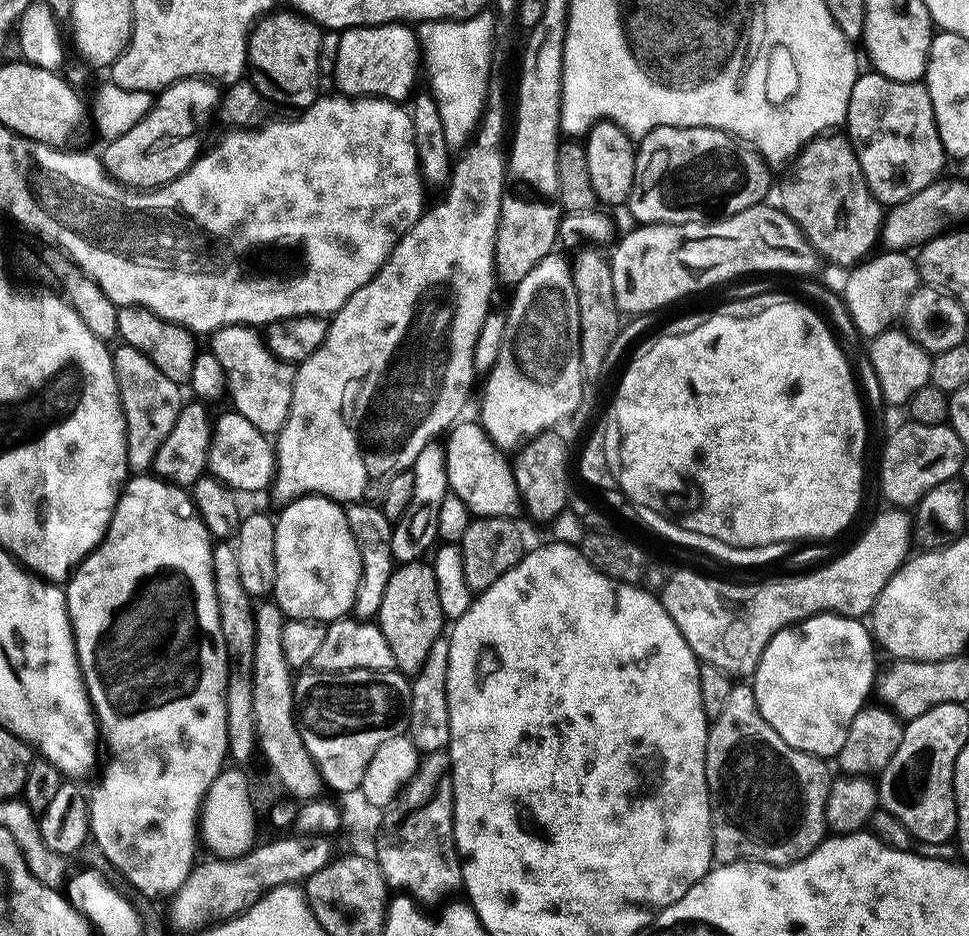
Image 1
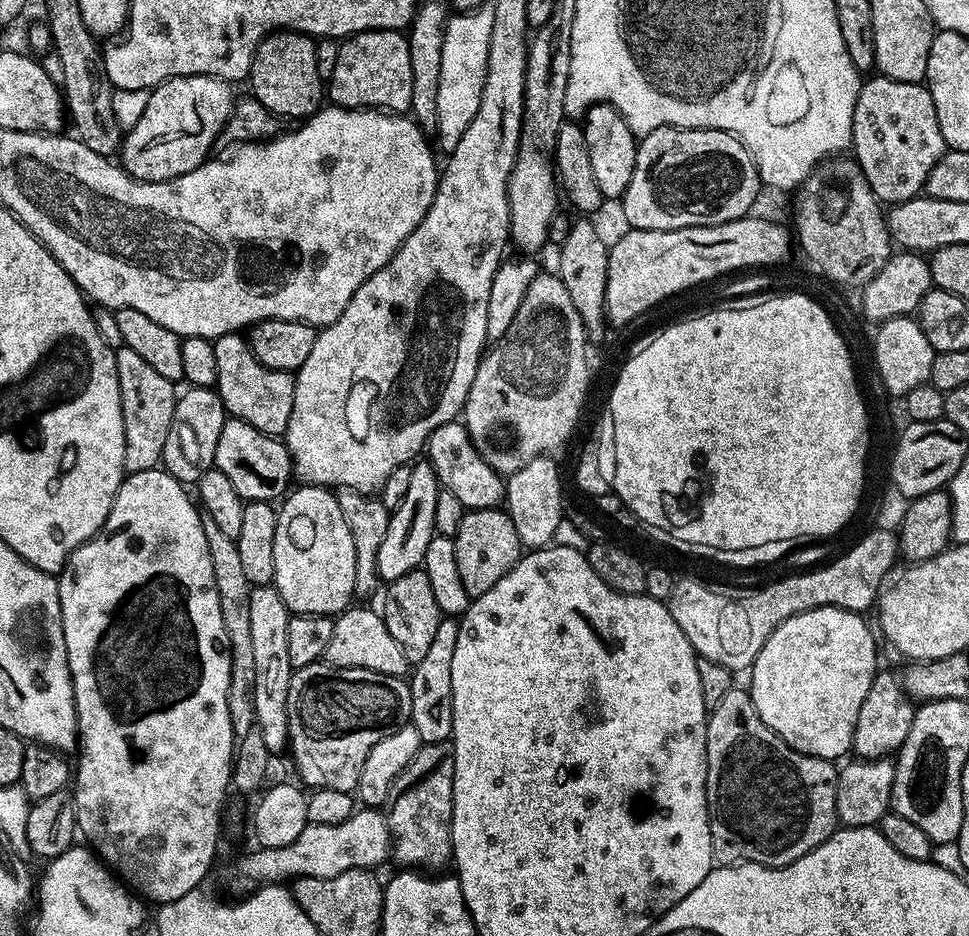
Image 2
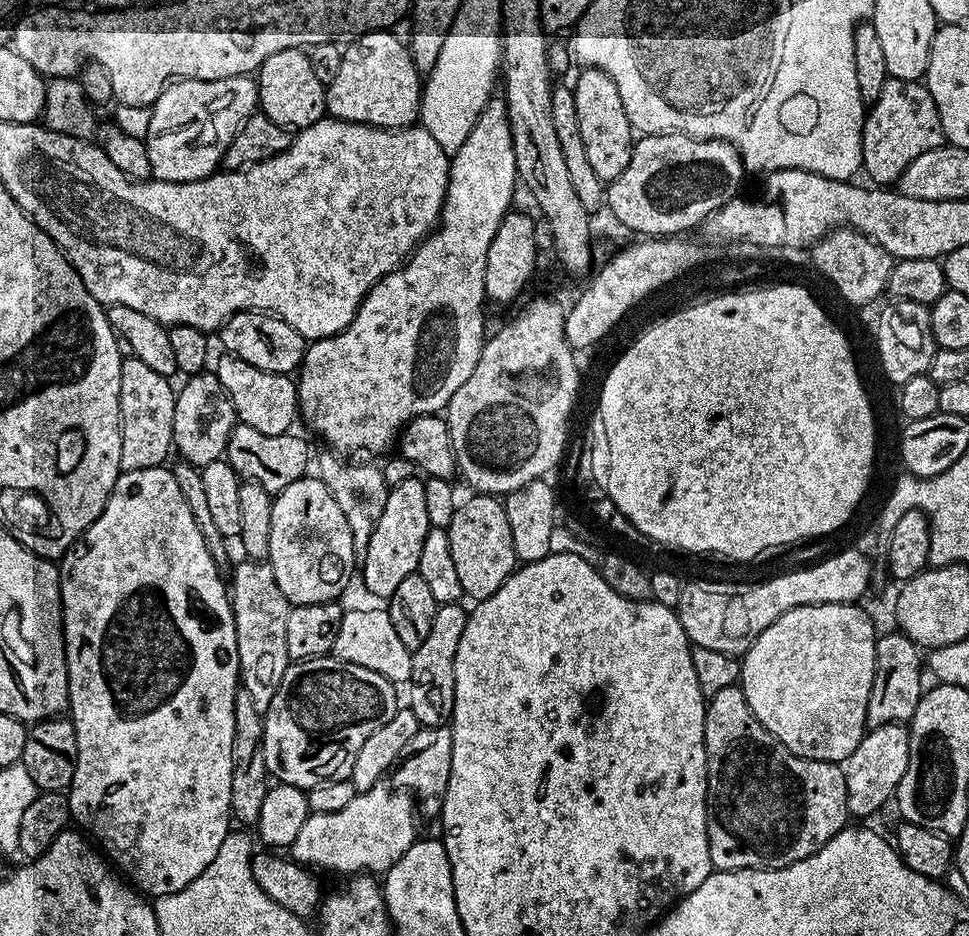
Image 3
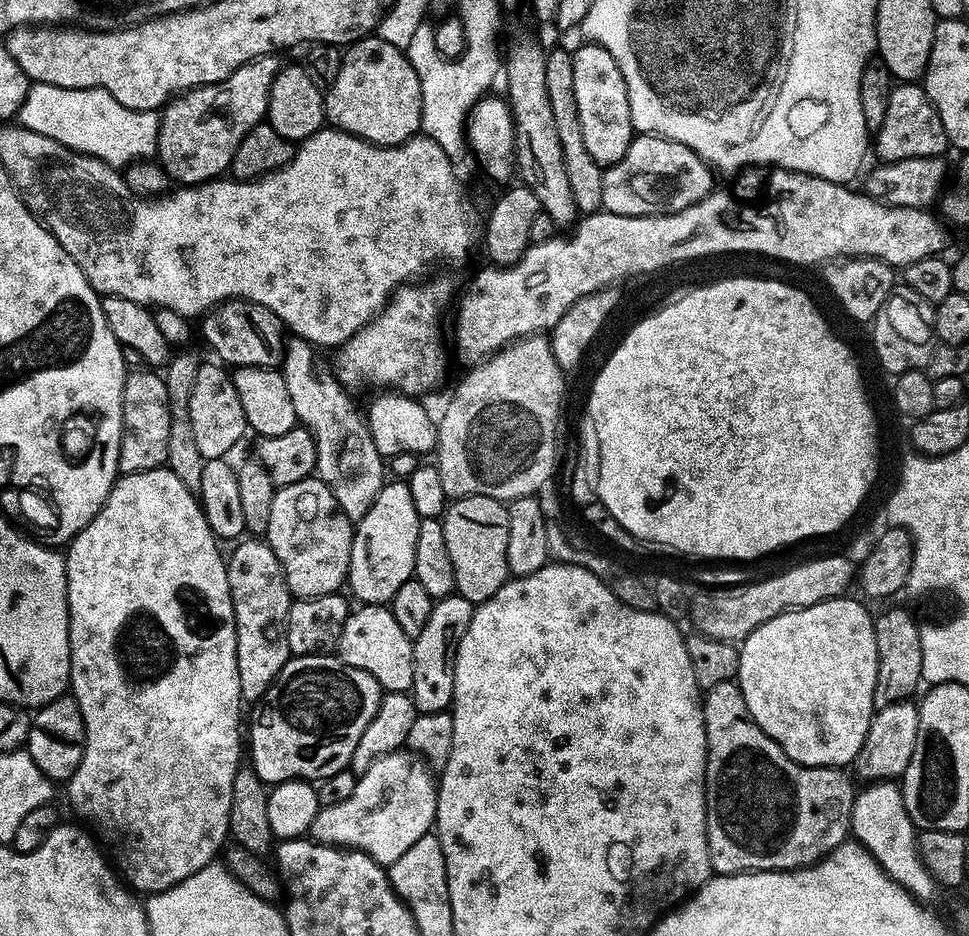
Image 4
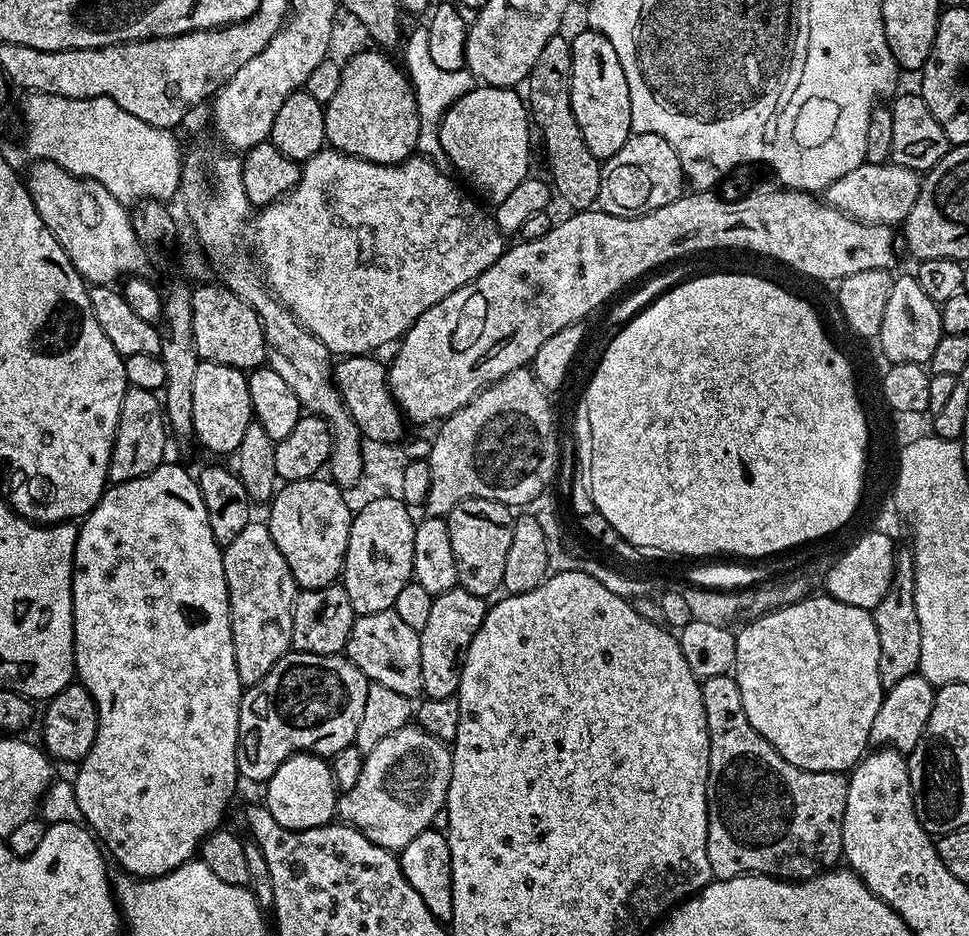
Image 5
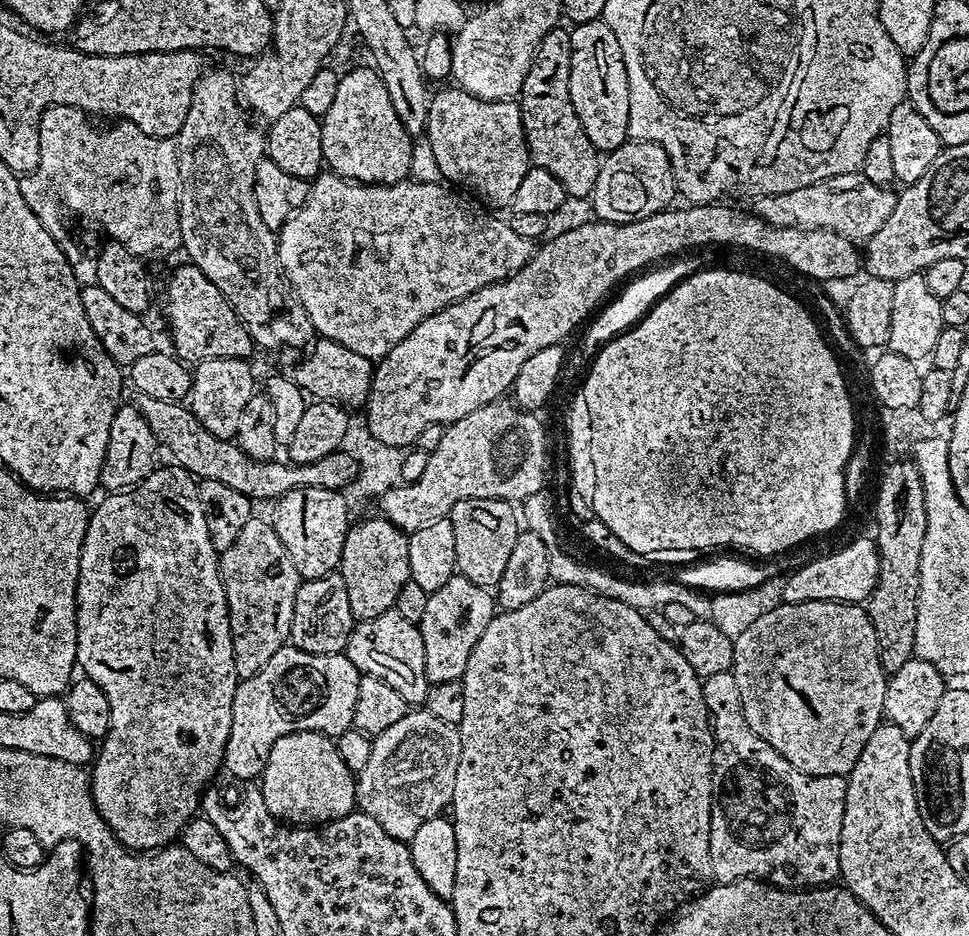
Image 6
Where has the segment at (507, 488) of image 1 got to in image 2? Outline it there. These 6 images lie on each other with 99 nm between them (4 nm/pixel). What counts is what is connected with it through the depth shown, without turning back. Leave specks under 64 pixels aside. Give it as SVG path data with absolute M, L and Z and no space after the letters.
M459 419L438 426L438 430L430 434L426 445L426 460L432 465L441 489L457 496L458 502L462 502L465 509L495 508L505 503L505 477L495 472L480 457L478 450L472 445L470 434Z

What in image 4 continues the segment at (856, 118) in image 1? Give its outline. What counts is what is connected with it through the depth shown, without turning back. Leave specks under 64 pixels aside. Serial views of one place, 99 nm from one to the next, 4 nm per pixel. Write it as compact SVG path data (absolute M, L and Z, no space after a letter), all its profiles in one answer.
M900 82L890 94L890 107L886 110L886 122L874 134L874 152L884 162L906 158L944 156L949 151L948 135L938 118L938 110L930 102L923 87L916 82Z

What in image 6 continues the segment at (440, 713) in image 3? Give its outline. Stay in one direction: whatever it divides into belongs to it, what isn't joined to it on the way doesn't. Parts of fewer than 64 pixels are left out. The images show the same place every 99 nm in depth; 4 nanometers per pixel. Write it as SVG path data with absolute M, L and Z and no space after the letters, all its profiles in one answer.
M459 574L452 576L442 590L428 593L426 611L418 627L426 650L426 678L429 684L463 681L470 654L478 638L482 638L482 630L490 626L497 611L498 605L489 589L474 586L474 582Z

